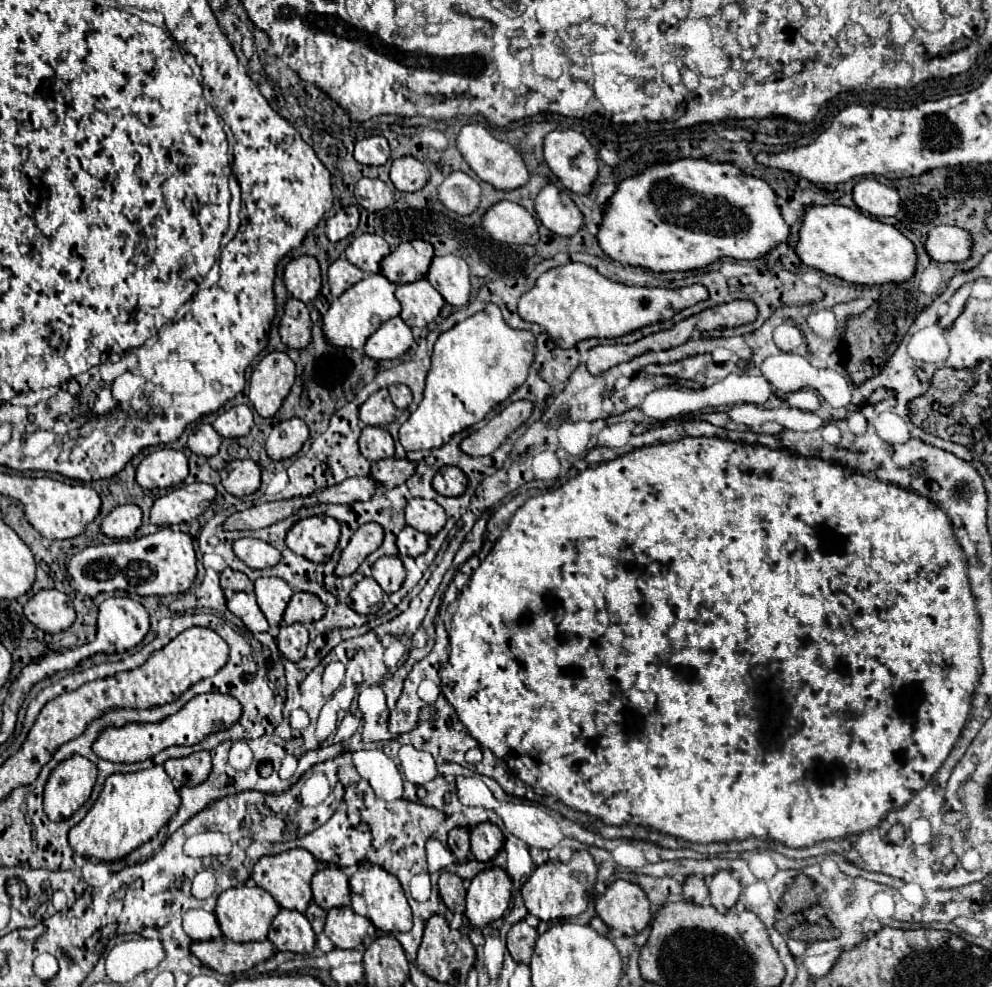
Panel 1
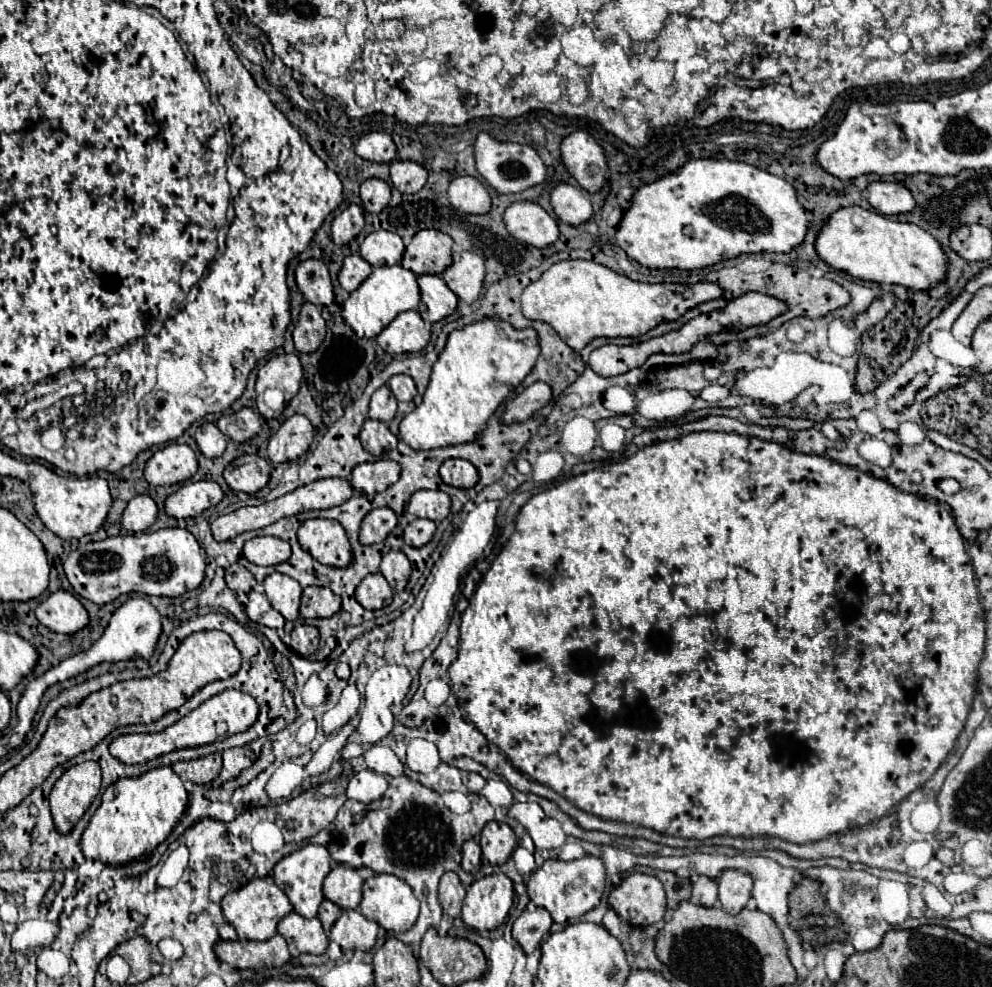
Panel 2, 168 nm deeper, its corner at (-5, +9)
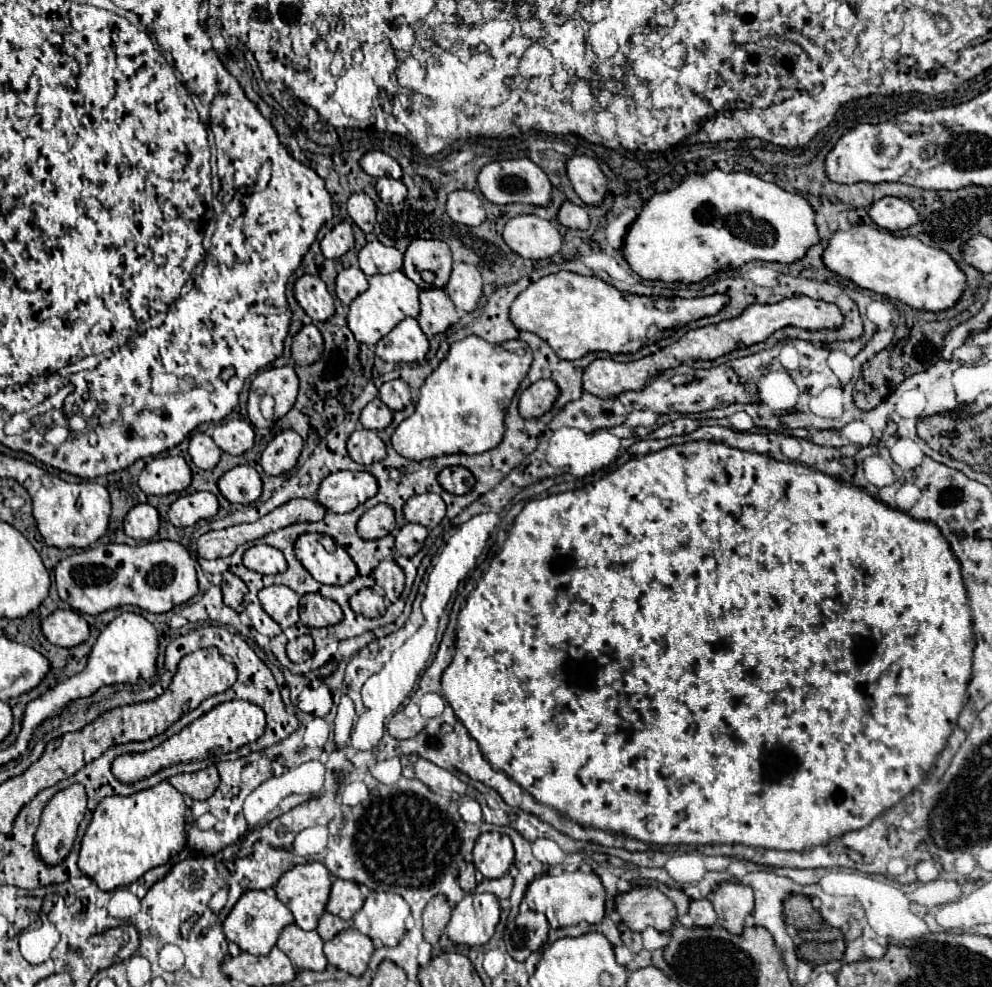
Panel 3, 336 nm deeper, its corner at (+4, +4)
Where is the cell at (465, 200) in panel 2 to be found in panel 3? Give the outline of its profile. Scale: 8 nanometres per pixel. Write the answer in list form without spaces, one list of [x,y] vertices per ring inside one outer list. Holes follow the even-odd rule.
[[[458,189],[448,195],[446,213],[452,217],[454,223],[464,223],[468,227],[476,227],[486,219],[480,199],[466,189]]]

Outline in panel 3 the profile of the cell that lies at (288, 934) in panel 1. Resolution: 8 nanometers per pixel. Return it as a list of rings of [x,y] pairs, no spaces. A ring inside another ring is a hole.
[[[292,923],[282,929],[276,947],[290,957],[294,967],[324,971],[328,961],[322,953],[322,943],[324,941],[316,931],[304,931]]]

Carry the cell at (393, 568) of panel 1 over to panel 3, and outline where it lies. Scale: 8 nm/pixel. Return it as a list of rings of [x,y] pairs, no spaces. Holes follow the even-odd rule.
[[[380,561],[378,567],[374,569],[374,579],[376,585],[382,589],[382,593],[390,599],[396,601],[404,589],[404,571],[398,567],[396,561]]]

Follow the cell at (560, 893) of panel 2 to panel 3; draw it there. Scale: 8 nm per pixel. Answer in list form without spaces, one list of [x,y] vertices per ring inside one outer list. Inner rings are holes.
[[[574,871],[574,873],[560,873],[560,875],[538,875],[526,889],[524,901],[528,903],[528,907],[532,911],[544,913],[550,927],[558,929],[558,927],[566,927],[566,925],[578,925],[582,921],[588,923],[598,923],[604,917],[604,887],[602,881],[596,873],[582,873],[582,871]]]

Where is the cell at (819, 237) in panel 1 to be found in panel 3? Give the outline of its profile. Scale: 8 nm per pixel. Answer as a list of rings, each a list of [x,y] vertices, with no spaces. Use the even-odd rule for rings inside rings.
[[[864,223],[832,233],[822,253],[822,261],[830,271],[850,279],[862,289],[888,295],[890,299],[904,301],[914,309],[926,311],[942,311],[952,307],[966,283],[964,273],[946,251],[928,247],[916,237],[892,235],[890,231]]]

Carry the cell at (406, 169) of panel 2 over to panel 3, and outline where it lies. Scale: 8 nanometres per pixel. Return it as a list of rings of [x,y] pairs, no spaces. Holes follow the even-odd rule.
[[[380,177],[376,183],[376,191],[378,191],[378,197],[390,205],[402,203],[408,197],[406,185],[400,179],[392,179],[392,177]]]

